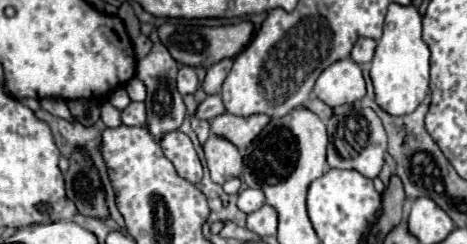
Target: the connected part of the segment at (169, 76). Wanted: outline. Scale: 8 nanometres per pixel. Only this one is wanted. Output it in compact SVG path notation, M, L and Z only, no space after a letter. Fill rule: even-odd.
M154 29L150 33L152 49L150 53L136 63L136 77L146 85L146 109L148 109L148 131L154 135L154 139L160 139L160 133L168 133L172 129L178 129L186 117L186 105L182 101L182 95L176 89L176 75L180 69L180 63L168 53L168 49L162 45L158 31Z

